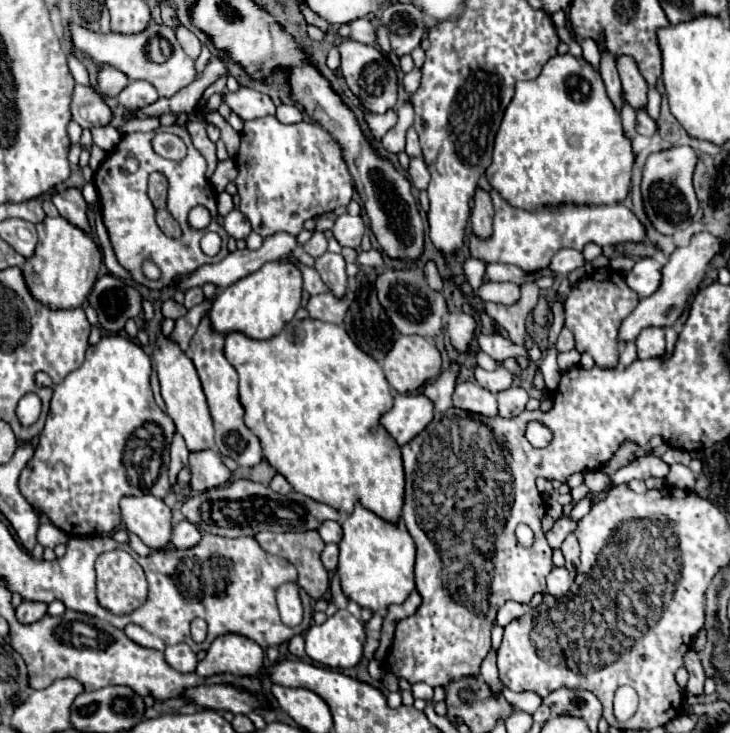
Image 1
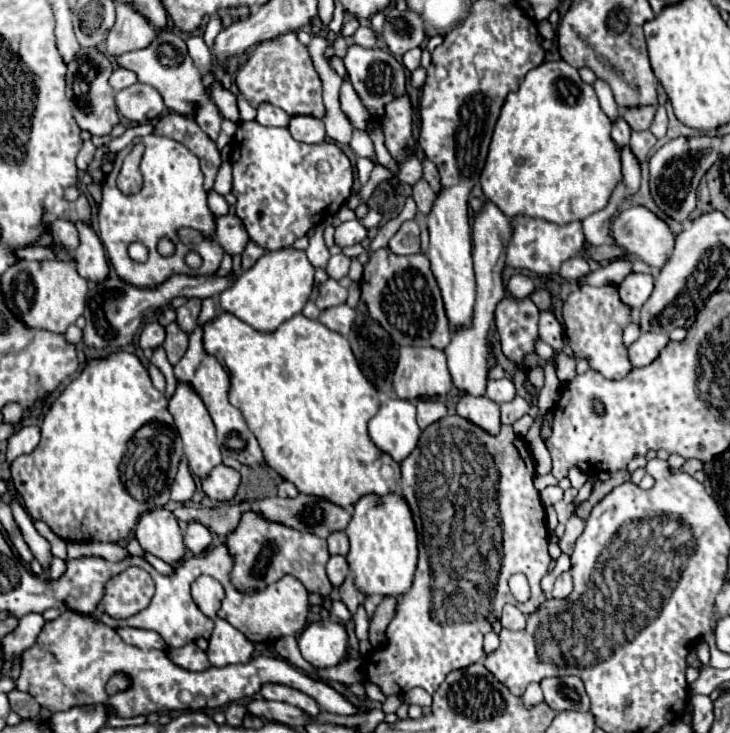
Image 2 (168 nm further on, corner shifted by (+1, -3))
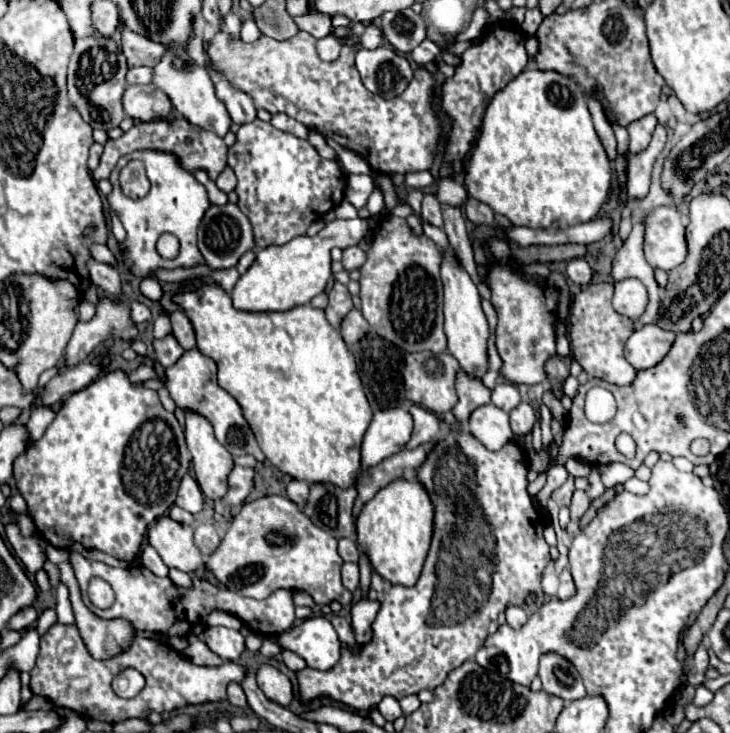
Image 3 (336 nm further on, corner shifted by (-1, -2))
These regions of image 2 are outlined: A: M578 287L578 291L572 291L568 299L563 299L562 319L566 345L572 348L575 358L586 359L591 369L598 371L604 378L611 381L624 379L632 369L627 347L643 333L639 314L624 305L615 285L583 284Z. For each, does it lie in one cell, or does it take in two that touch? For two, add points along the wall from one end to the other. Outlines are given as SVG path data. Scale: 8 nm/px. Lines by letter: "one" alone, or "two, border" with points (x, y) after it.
A: two, border (633, 313), (632, 319), (622, 331), (623, 345), (626, 348)

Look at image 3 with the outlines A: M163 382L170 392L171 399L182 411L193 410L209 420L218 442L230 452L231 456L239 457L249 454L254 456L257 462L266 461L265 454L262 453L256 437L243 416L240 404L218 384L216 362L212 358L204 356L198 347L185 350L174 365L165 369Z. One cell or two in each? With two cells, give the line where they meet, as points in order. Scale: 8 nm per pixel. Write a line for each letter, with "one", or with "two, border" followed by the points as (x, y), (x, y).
A: one

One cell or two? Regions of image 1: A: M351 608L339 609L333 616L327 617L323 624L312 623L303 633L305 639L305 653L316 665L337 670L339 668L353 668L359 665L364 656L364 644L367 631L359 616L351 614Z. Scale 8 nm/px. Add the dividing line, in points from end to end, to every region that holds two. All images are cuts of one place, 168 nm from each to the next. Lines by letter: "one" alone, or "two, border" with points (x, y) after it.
A: one

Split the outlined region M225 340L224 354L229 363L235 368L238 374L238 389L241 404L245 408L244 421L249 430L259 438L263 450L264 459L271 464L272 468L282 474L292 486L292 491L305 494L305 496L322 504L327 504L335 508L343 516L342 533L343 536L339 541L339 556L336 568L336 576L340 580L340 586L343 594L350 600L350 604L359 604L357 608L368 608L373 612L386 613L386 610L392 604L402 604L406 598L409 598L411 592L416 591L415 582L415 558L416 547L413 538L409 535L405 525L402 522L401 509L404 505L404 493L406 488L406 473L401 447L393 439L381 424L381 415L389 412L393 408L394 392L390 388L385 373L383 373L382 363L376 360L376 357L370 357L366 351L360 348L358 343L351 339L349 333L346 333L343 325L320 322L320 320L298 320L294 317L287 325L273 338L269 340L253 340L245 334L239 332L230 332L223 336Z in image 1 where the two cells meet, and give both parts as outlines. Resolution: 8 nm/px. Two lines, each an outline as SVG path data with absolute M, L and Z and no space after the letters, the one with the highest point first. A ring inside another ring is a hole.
M294 317L277 336L273 336L269 340L253 340L239 332L230 332L223 337L225 340L225 357L227 357L227 360L238 374L239 398L243 408L245 408L245 424L259 438L264 459L271 464L272 468L275 468L278 474L285 476L292 486L292 491L305 494L305 496L317 502L322 502L322 504L335 508L342 516L351 514L357 503L360 503L364 508L367 508L367 510L386 522L391 524L401 523L406 473L403 460L401 460L402 454L399 443L393 439L381 424L381 415L389 412L394 403L394 392L390 388L387 379L385 379L382 363L376 360L376 357L370 357L366 351L363 351L360 345L355 343L354 339L351 339L349 333L346 333L343 325L320 322L320 320L312 320L308 317L305 320L298 320L298 318Z
M360 503L354 507L353 512L343 516L342 533L339 541L339 556L336 568L336 576L340 580L343 594L350 600L350 604L359 604L357 608L368 608L373 612L386 613L392 604L402 604L409 598L411 592L416 591L415 582L415 558L416 547L413 538L409 535L405 525L391 524L364 508Z

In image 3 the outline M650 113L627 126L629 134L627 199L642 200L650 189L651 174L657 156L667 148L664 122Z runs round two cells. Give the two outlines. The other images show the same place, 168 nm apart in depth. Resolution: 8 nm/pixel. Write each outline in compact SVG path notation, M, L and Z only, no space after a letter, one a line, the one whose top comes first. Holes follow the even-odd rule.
M650 113L627 126L627 132L629 134L628 155L633 155L634 153L641 152L643 148L647 148L652 133L659 121L659 118L656 119L657 116L658 114L656 113Z
M658 121L647 148L643 148L641 152L633 155L628 155L627 199L639 201L648 194L653 165L657 156L667 148L667 144L664 144L666 133L669 134L666 124Z

